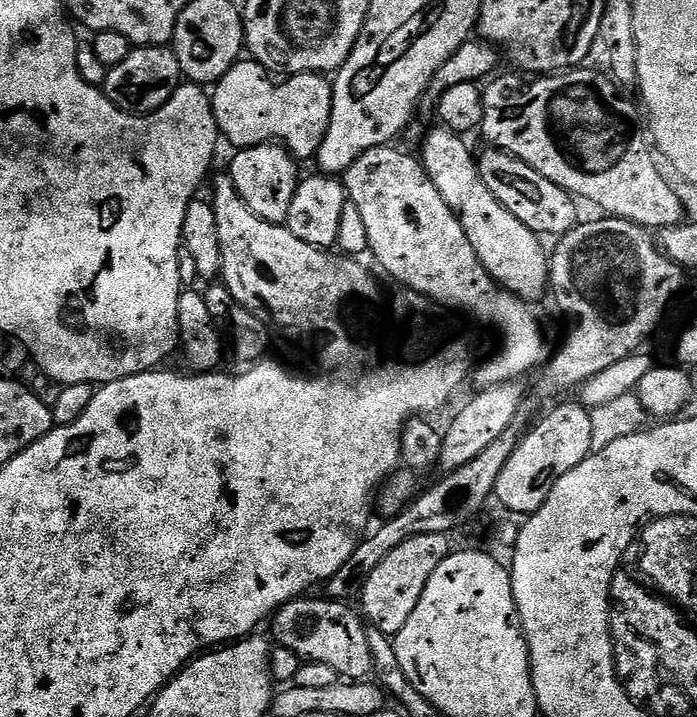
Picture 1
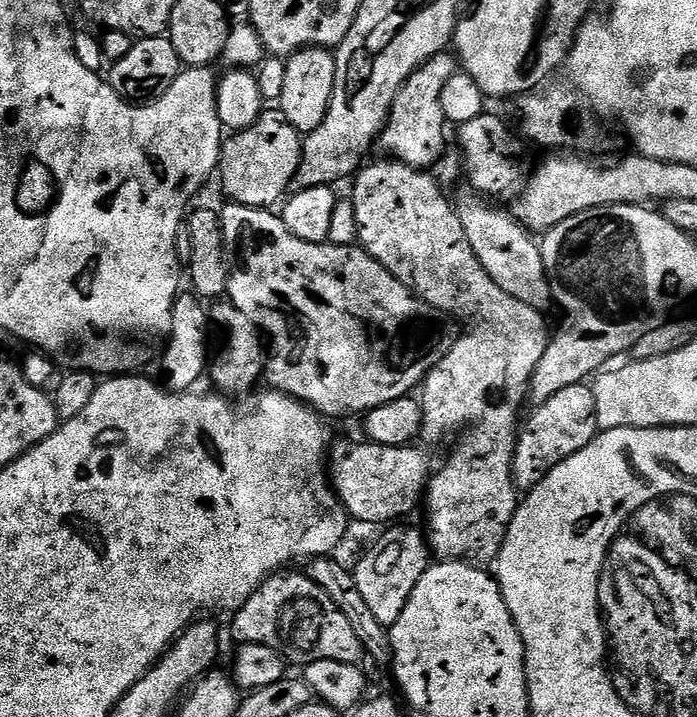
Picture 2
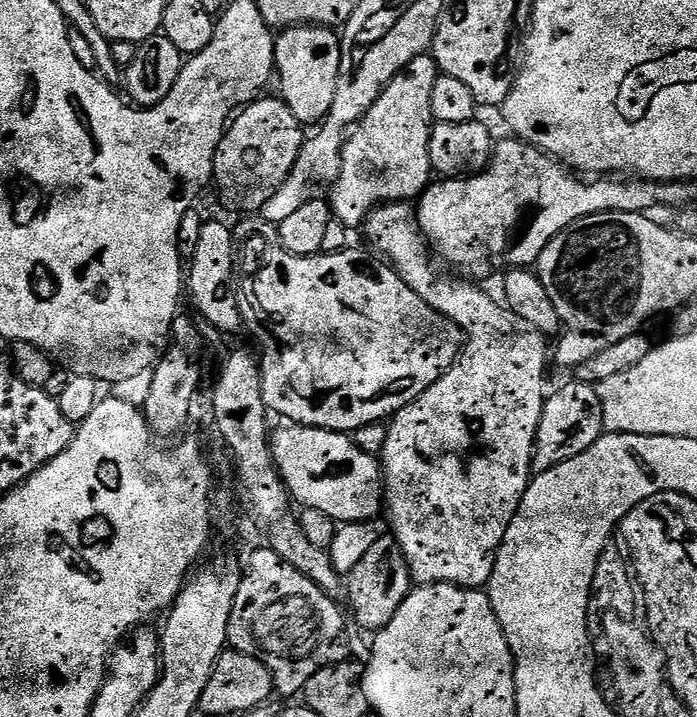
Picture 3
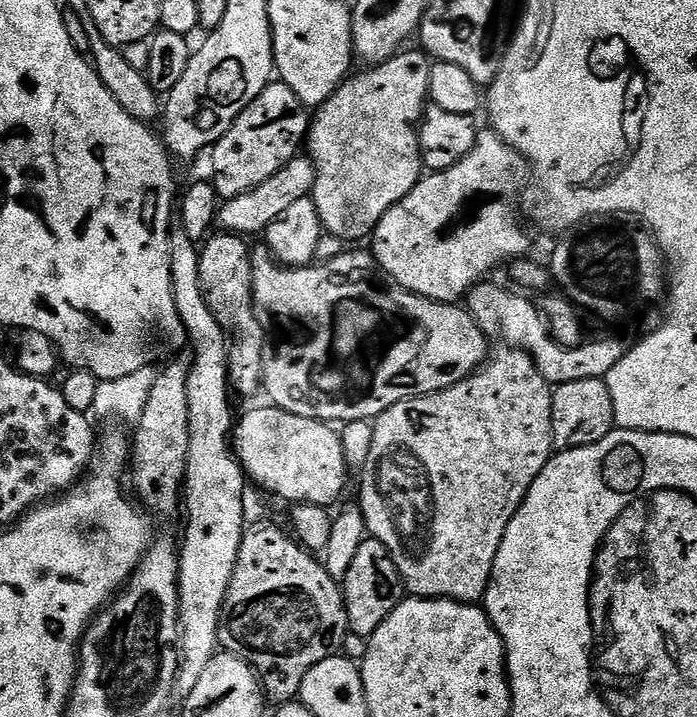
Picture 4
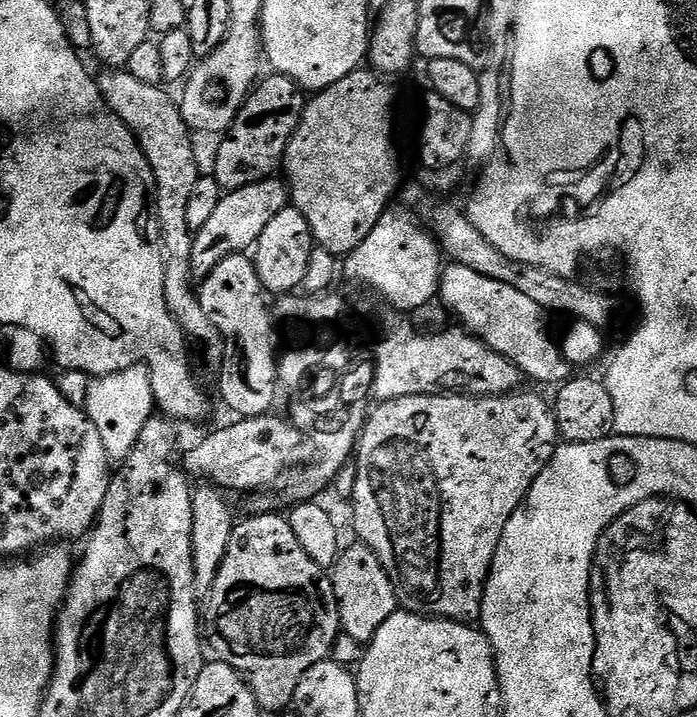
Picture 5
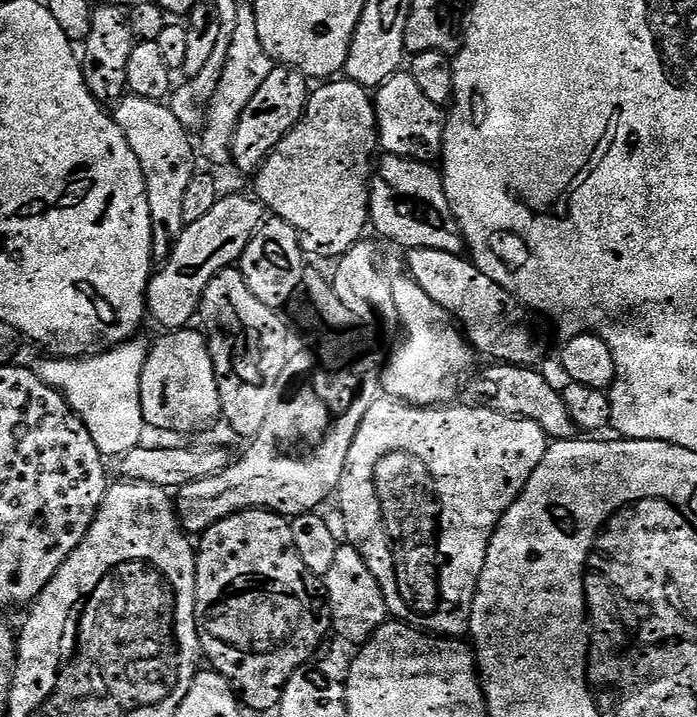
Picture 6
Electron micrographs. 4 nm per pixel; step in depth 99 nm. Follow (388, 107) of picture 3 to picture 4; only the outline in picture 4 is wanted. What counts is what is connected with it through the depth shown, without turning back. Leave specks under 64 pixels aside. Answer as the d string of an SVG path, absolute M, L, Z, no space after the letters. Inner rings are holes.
M401 51L385 64L369 67L366 70L368 72L362 76L353 75L345 80L325 104L321 104L319 108L315 109L314 115L311 117L306 137L306 152L308 148L309 153L307 152L307 155L316 170L316 187L312 189L310 196L311 199L316 201L318 218L321 226L324 227L325 233L330 236L336 236L343 242L350 242L350 240L367 241L371 237L372 231L378 226L382 214L386 214L386 210L390 210L390 206L402 202L402 198L406 198L406 194L410 194L410 190L414 190L414 186L422 179L422 171L420 172L420 164L422 168L422 149L420 147L418 129L424 118L425 107L429 103L428 87L430 86L430 70L432 69L433 61L423 51L408 51Z

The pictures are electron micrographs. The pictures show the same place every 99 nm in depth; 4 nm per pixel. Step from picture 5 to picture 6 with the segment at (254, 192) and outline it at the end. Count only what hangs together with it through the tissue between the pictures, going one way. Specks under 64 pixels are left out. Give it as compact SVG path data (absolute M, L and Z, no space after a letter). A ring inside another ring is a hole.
M241 194L219 198L202 218L187 225L176 243L167 253L164 265L153 271L148 282L147 311L164 328L184 330L200 312L200 299L204 297L210 278L224 268L231 268L246 250L250 238L266 219L266 209L255 195Z

